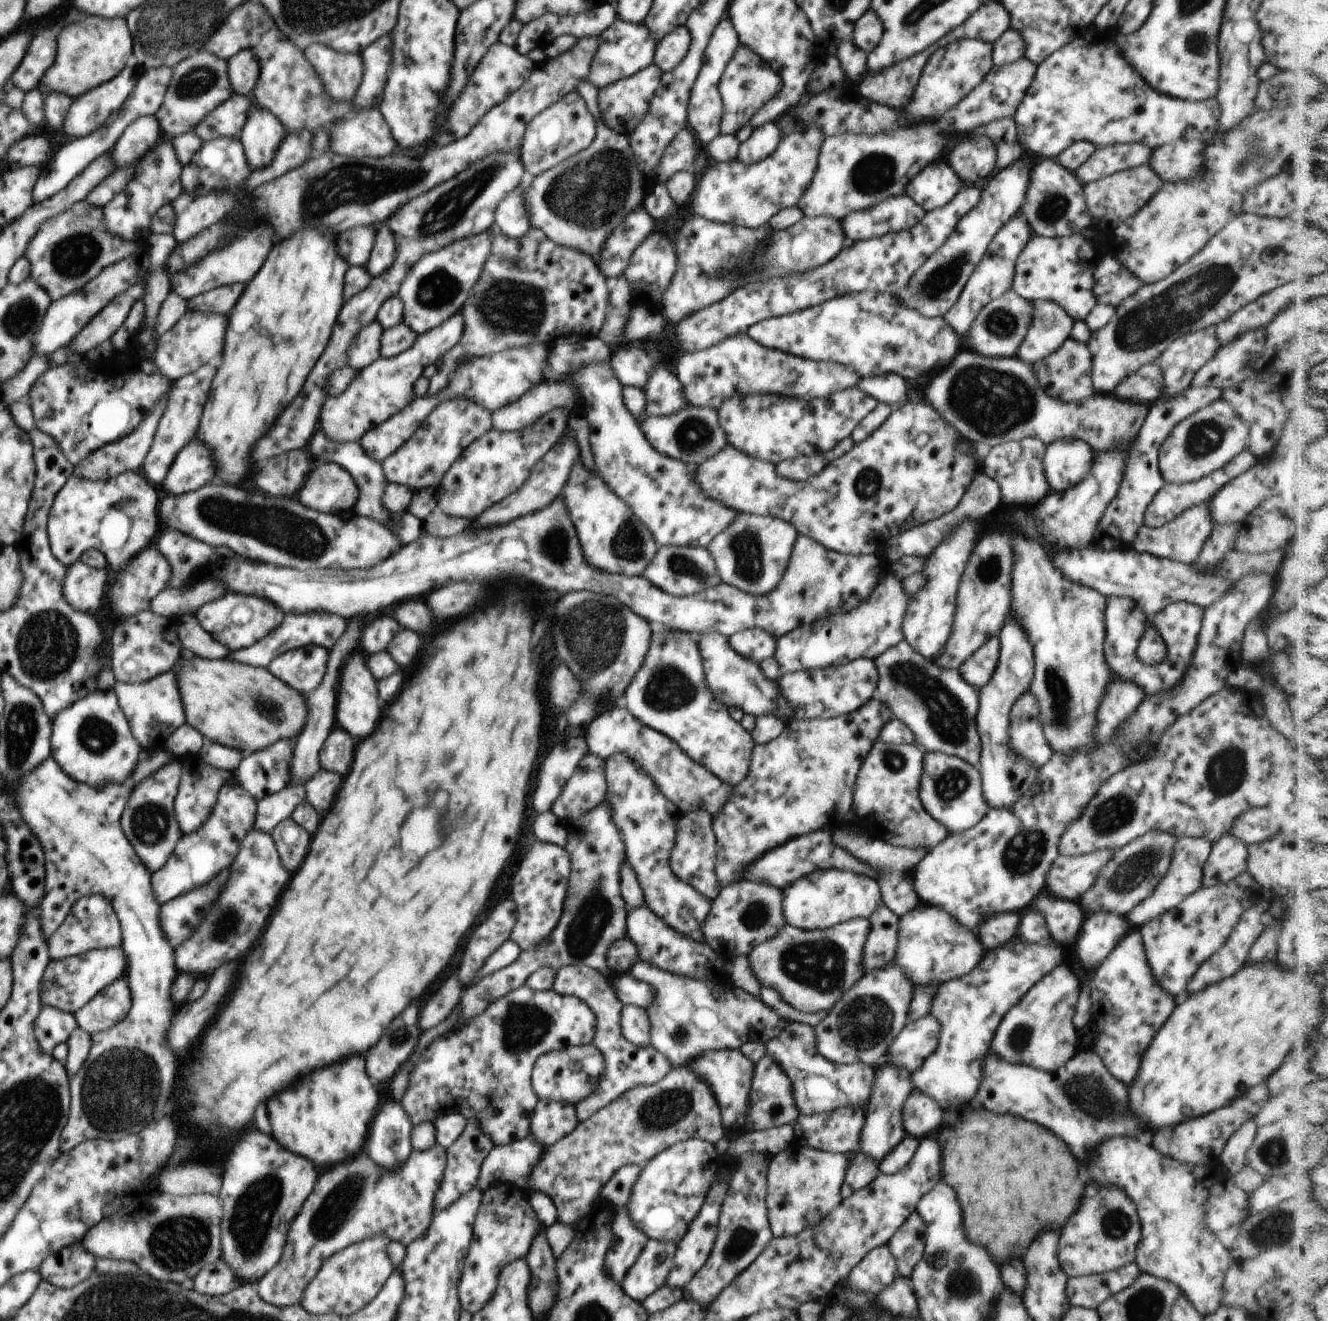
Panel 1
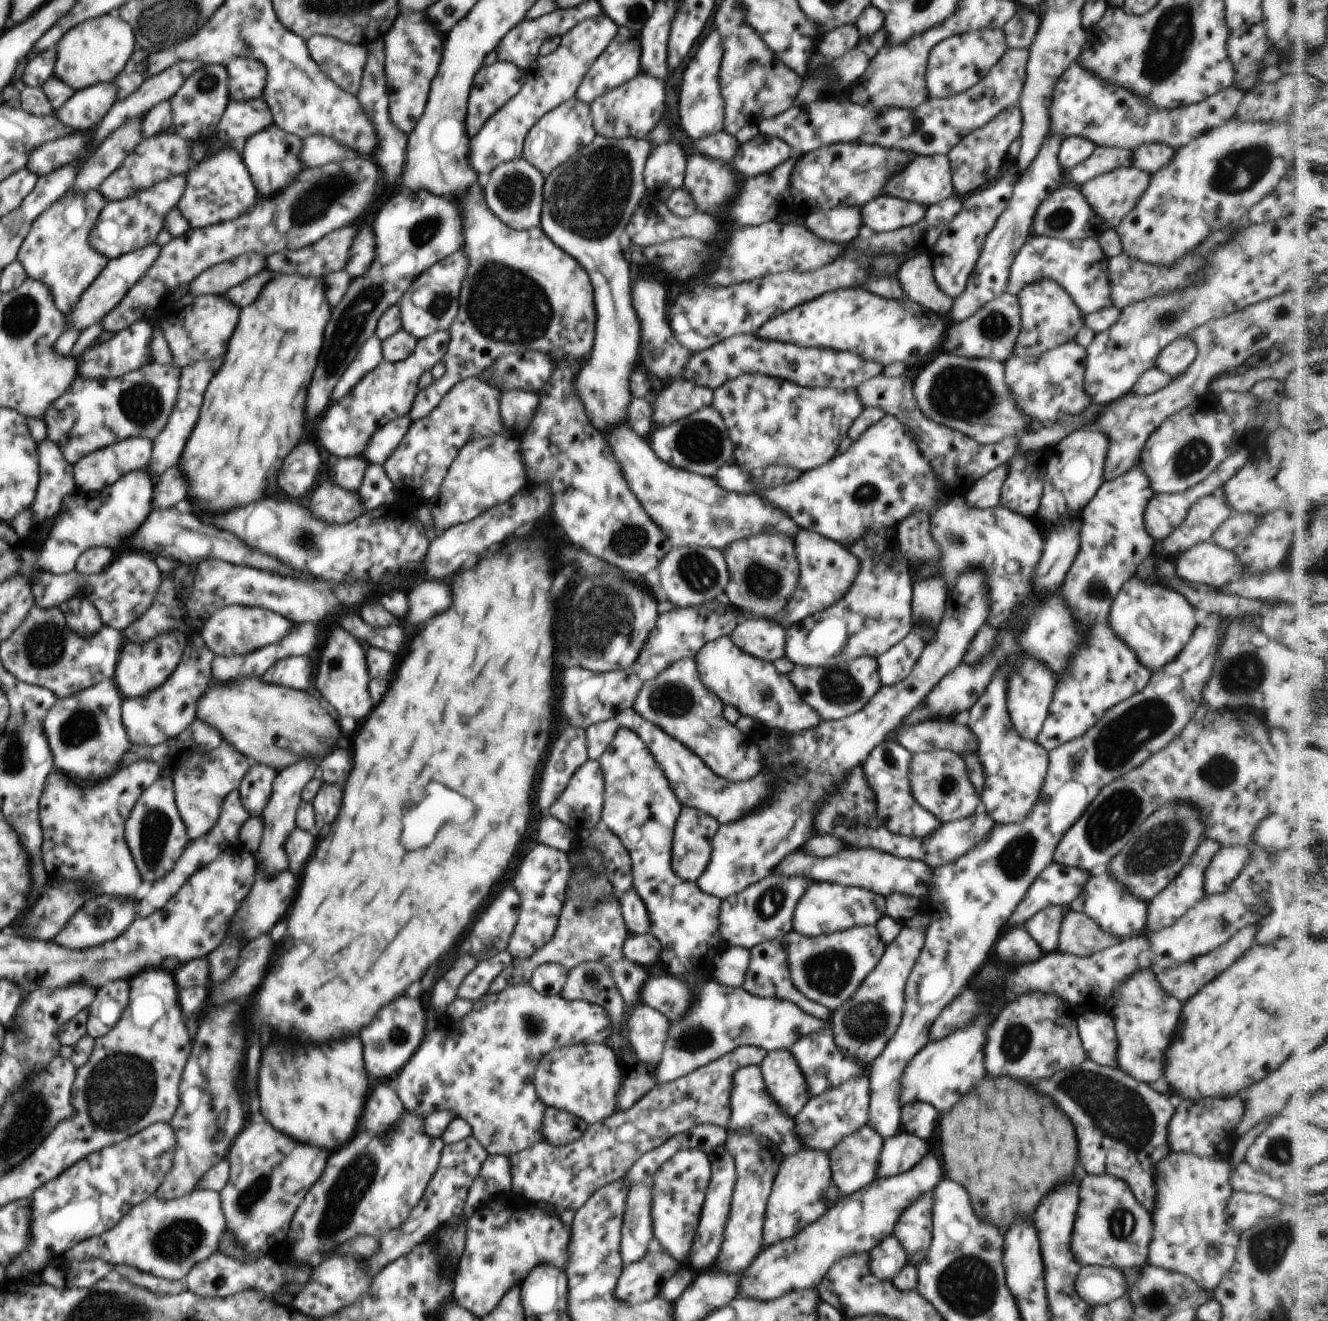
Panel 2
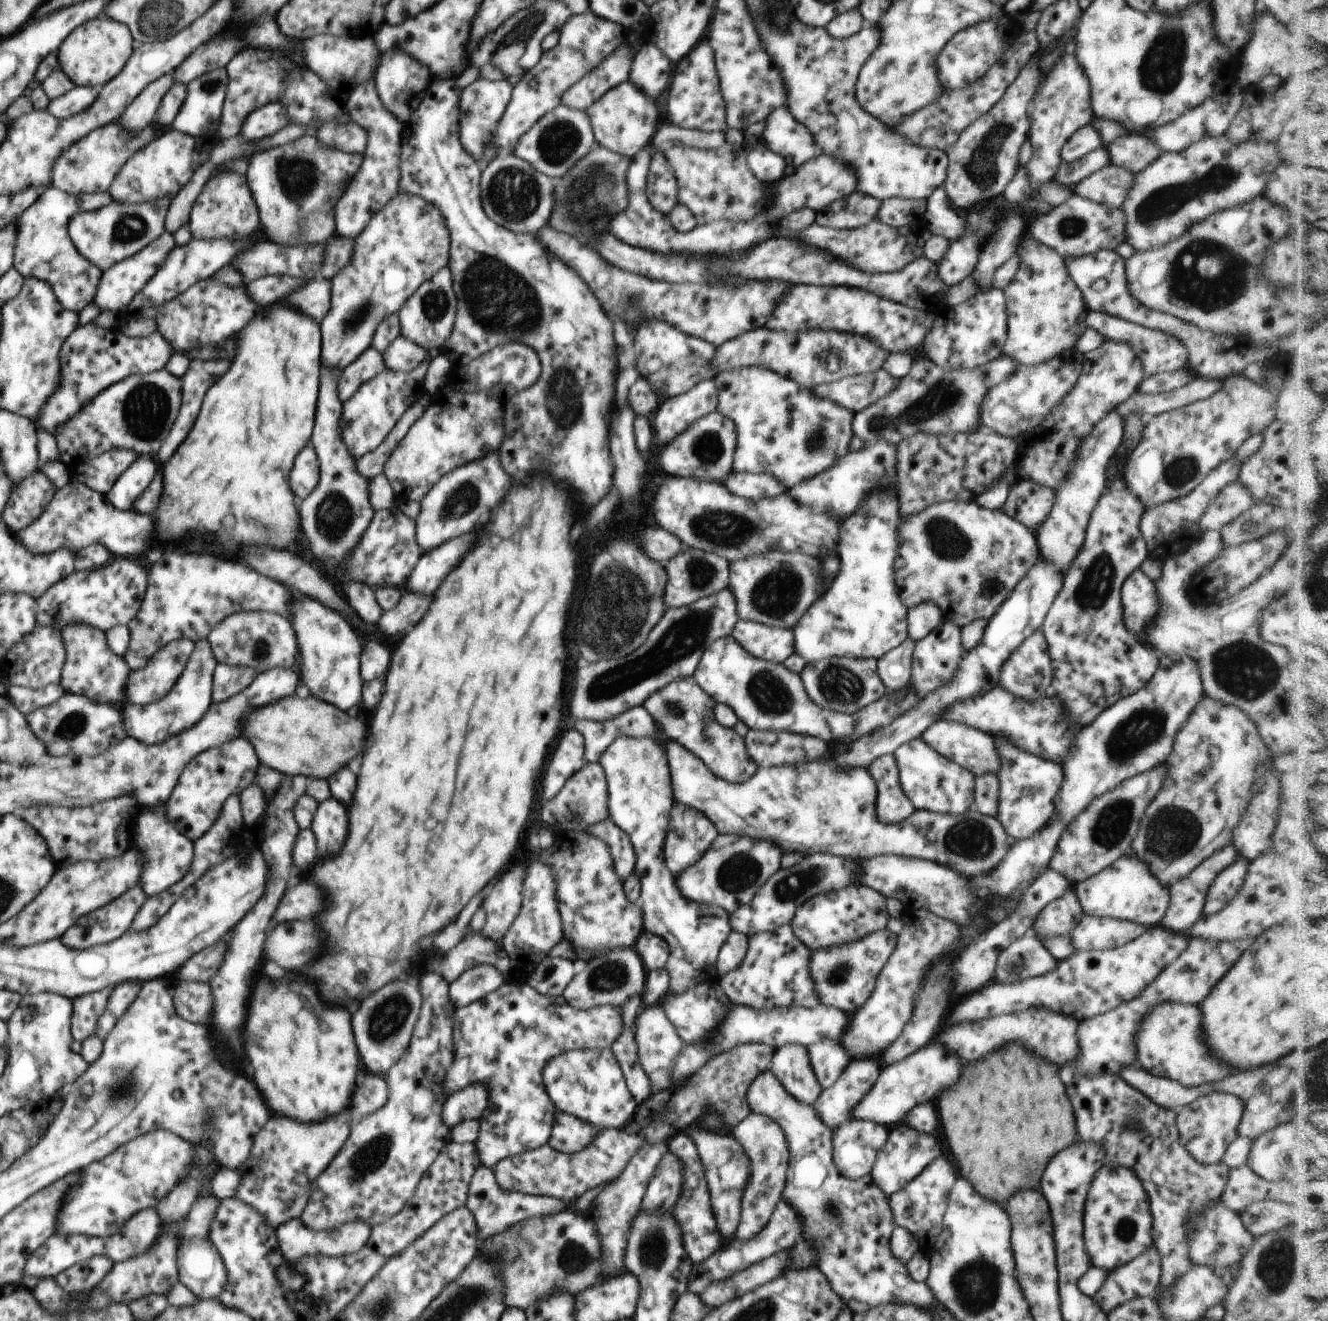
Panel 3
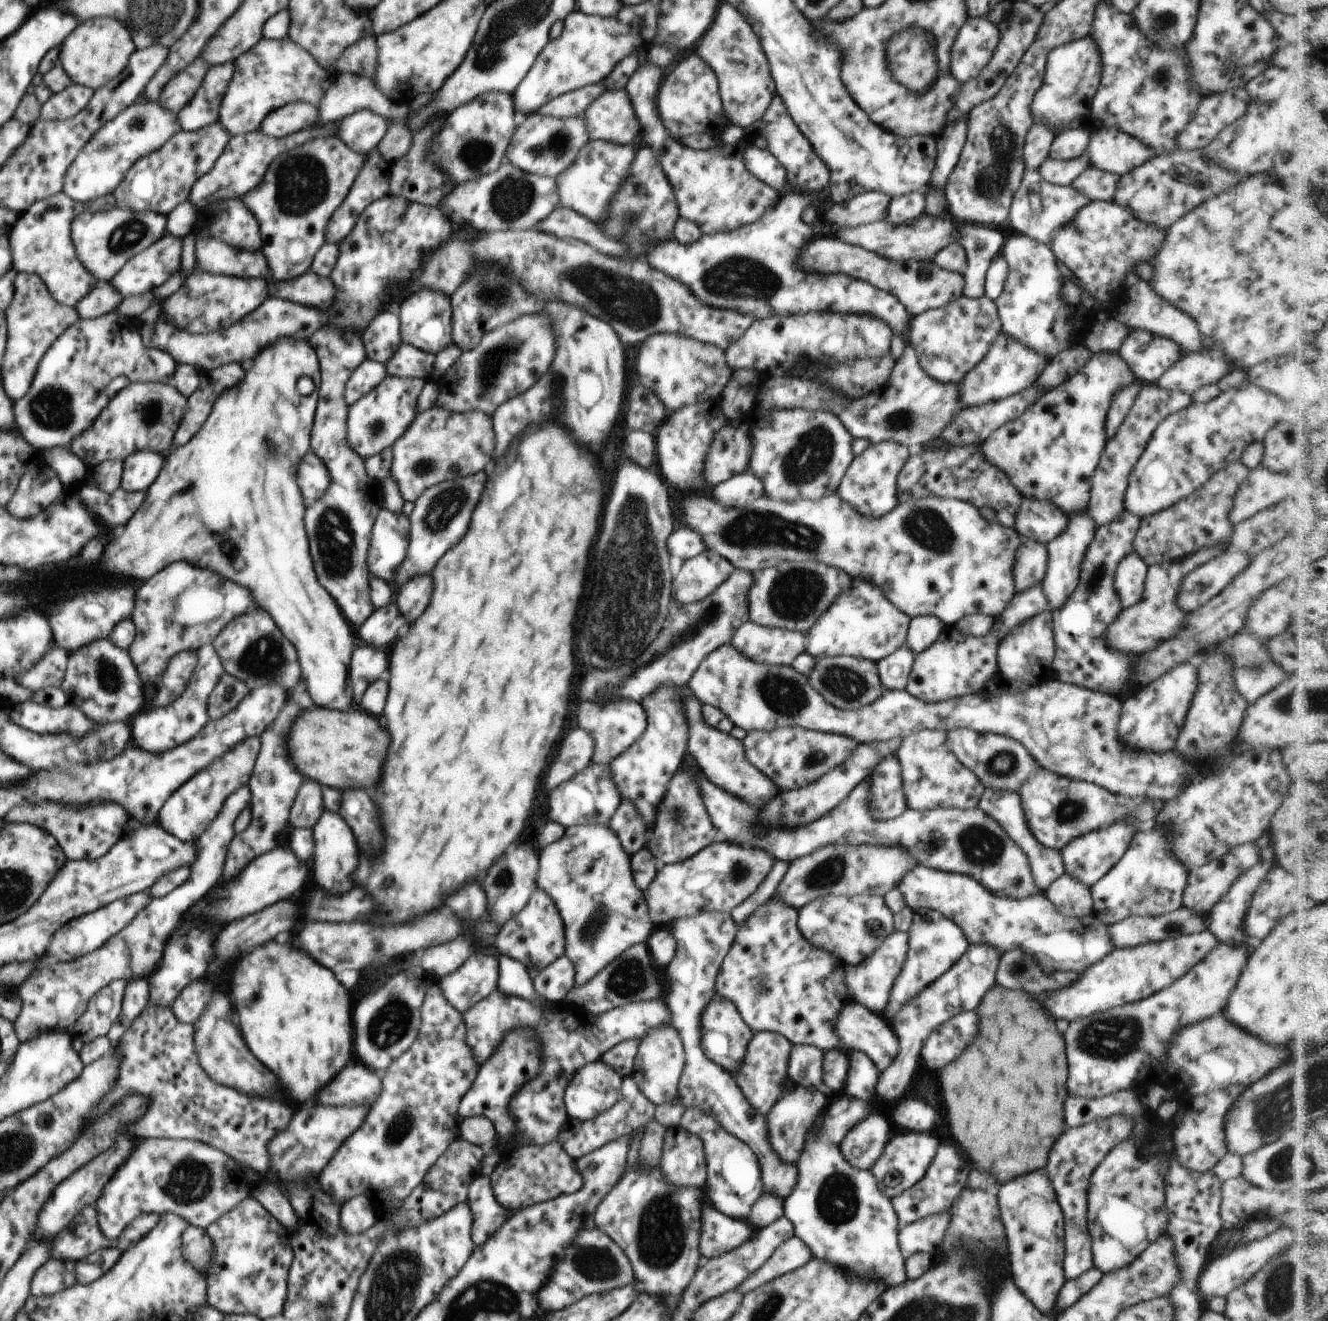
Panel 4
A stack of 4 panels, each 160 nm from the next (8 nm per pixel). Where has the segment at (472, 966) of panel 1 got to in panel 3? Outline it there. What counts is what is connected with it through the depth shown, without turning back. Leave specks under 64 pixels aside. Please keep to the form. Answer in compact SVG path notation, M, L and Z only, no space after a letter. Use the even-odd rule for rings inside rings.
M514 866L504 872L494 884L490 896L482 902L486 924L482 934L500 943L504 933L516 920L523 901L523 882L527 875L526 866Z

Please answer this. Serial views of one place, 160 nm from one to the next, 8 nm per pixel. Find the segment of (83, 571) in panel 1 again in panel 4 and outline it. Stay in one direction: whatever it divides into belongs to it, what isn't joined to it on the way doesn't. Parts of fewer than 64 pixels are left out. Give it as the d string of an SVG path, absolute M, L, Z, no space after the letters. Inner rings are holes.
M109 638L91 642L80 650L69 654L66 674L60 688L67 696L68 704L79 708L98 726L113 722L126 722L129 724L145 704L143 682L140 680L129 652L117 647Z

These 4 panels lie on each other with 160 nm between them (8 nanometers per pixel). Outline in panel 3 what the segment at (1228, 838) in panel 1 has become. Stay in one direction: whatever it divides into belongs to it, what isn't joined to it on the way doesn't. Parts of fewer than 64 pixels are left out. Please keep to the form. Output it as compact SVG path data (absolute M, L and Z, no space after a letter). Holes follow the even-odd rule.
M1242 856L1228 869L1223 870L1210 886L1207 892L1203 914L1208 915L1220 912L1234 897L1244 884L1250 861Z

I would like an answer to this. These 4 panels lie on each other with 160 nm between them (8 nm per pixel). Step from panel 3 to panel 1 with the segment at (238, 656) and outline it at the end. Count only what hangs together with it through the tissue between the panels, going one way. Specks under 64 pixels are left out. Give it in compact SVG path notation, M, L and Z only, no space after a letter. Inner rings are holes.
M226 593L220 598L203 604L194 614L202 628L229 651L247 649L282 624L285 612L269 600L254 595Z

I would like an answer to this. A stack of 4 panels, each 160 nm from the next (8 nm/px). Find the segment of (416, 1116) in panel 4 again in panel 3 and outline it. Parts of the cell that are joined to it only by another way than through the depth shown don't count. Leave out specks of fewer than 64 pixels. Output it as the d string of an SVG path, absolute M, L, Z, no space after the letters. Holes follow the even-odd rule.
M426 974L422 976L422 982L420 982L420 990L422 990L422 1006L419 1012L419 1019L417 1020L415 1029L410 1044L407 1046L406 1052L394 1063L388 1072L384 1076L386 1084L388 1085L389 1097L386 1104L378 1109L376 1112L370 1113L366 1116L362 1116L362 1119L352 1130L349 1137L346 1139L344 1146L336 1154L336 1158L332 1159L332 1162L328 1165L328 1168L317 1178L314 1182L314 1190L310 1193L308 1204L306 1204L300 1220L305 1224L305 1227L310 1230L326 1230L335 1229L347 1222L352 1221L364 1221L371 1227L383 1223L386 1219L392 1218L395 1214L398 1214L399 1210L404 1208L404 1205L409 1202L412 1195L415 1193L416 1187L423 1177L423 1174L430 1168L430 1165L434 1162L434 1159L441 1153L441 1150L445 1148L446 1144L451 1141L451 1128L444 1122L442 1118L443 1104L446 1102L448 1096L443 1093L443 1083L445 1082L445 1076L447 1069L453 1065L454 1062L454 1027L453 1016L455 1013L455 1006L449 997L449 984L438 974Z

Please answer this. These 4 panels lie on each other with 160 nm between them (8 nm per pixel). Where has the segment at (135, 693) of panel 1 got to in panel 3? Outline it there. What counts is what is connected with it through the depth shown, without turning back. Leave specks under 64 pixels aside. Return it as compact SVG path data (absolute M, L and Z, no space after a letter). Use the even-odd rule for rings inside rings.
M207 639L195 643L194 650L172 690L159 701L146 706L126 703L123 708L123 727L128 737L135 738L145 745L163 743L168 737L192 728L206 714L213 703L213 674L217 665L216 657Z

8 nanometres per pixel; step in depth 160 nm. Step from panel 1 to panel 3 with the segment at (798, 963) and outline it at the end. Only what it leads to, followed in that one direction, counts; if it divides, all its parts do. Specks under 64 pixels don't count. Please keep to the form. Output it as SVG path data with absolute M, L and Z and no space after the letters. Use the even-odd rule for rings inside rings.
M886 928L850 945L813 951L810 968L820 1004L837 1006L849 1013L861 1009L874 992L878 975L896 948L897 938L897 935Z

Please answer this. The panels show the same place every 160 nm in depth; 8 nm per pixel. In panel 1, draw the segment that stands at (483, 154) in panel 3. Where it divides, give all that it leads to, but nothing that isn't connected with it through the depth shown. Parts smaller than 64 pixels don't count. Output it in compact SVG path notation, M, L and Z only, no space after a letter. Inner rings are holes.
M500 42L494 43L473 70L462 94L451 106L443 130L434 136L434 142L438 145L447 145L464 138L491 108L504 102L526 82L535 66L536 62L530 57L520 54L514 47Z

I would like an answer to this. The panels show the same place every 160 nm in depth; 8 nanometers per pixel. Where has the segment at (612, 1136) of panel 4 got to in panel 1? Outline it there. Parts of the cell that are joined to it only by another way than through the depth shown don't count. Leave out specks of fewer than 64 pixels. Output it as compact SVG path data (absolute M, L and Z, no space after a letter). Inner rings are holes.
M539 1099L531 1118L531 1134L544 1147L554 1145L569 1135L579 1122L574 1105Z

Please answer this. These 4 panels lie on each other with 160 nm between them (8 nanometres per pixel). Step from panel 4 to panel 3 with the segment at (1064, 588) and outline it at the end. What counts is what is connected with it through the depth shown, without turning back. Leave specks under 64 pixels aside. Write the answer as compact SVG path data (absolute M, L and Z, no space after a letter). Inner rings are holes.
M1110 411L1090 431L1090 434L1082 439L1067 481L1057 491L1054 491L1055 499L1052 510L1035 533L1042 560L1057 566L1064 576L1081 551L1096 503L1108 490L1105 485L1105 472L1116 449L1121 445L1124 427L1123 416L1119 415L1118 411Z

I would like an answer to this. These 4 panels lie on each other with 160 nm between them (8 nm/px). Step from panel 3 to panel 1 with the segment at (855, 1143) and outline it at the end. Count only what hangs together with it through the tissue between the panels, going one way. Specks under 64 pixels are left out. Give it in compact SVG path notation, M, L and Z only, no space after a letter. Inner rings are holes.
M856 1149L848 1154L851 1154L851 1159L841 1186L843 1199L866 1188L880 1173L879 1162L862 1149Z

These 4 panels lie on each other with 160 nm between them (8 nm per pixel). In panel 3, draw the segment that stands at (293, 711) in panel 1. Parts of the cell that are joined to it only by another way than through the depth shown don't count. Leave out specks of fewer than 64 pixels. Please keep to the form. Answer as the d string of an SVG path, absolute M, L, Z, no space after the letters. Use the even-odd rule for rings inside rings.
M312 694L307 698L296 695L283 698L274 704L248 713L243 721L245 722L243 735L252 741L259 761L286 777L302 775L310 779L328 780L362 752L362 718L350 718L336 705L317 699Z

